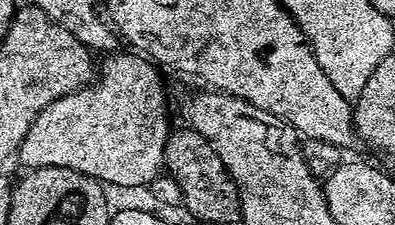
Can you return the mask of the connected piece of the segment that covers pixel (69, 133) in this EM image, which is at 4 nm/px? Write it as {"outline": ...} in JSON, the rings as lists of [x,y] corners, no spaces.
{"outline":[[[110,53],[102,66],[100,63],[99,77],[92,84],[47,104],[47,108],[43,108],[43,112],[35,116],[31,128],[27,128],[27,136],[21,142],[19,151],[19,159],[21,158],[25,168],[71,168],[110,187],[113,185],[145,188],[162,173],[165,145],[171,133],[171,125],[169,126],[169,110],[165,107],[165,90],[161,87],[160,76],[157,75],[158,67],[136,53],[121,53]]]}

